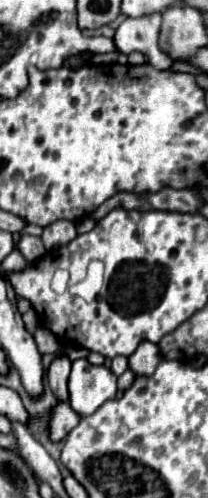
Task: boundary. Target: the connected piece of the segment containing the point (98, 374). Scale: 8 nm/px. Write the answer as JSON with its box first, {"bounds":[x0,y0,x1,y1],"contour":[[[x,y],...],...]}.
{"bounds":[68,359,116,417],"contour":[[[86,359],[72,361],[72,373],[68,381],[70,407],[80,415],[88,417],[106,401],[116,397],[116,375],[108,367],[90,365]]]}

